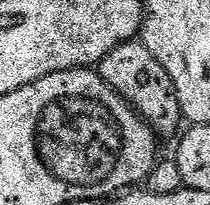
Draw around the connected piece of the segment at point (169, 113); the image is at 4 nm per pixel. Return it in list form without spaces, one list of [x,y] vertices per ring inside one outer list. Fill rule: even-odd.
[[[142,41],[127,42],[116,50],[111,50],[103,58],[103,63],[97,66],[98,73],[102,74],[104,80],[123,95],[132,107],[148,123],[171,122],[181,111],[181,103],[175,94],[175,86],[171,77],[163,71],[163,65],[155,59],[154,54],[147,49]]]

